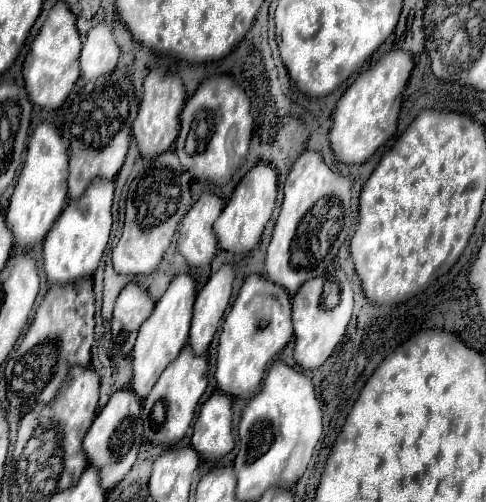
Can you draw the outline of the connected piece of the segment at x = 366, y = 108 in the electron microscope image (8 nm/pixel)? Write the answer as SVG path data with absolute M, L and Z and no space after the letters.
M390 50L374 66L362 72L356 82L342 94L332 114L330 144L334 156L344 164L366 162L396 132L396 120L402 104L402 92L412 72L412 56L406 50Z

